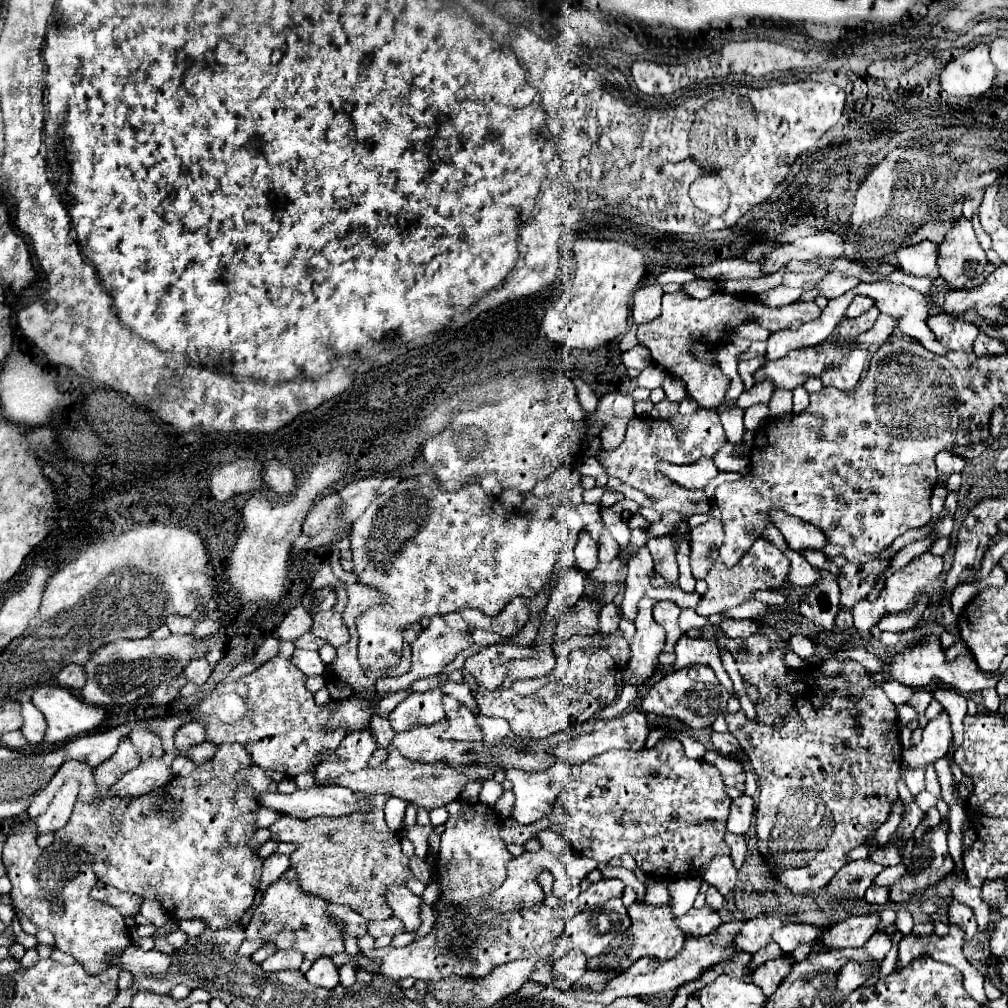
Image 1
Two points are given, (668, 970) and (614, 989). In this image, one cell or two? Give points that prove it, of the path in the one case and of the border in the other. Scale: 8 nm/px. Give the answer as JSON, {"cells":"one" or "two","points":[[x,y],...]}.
{"cells":"one","points":[[628,987]]}

